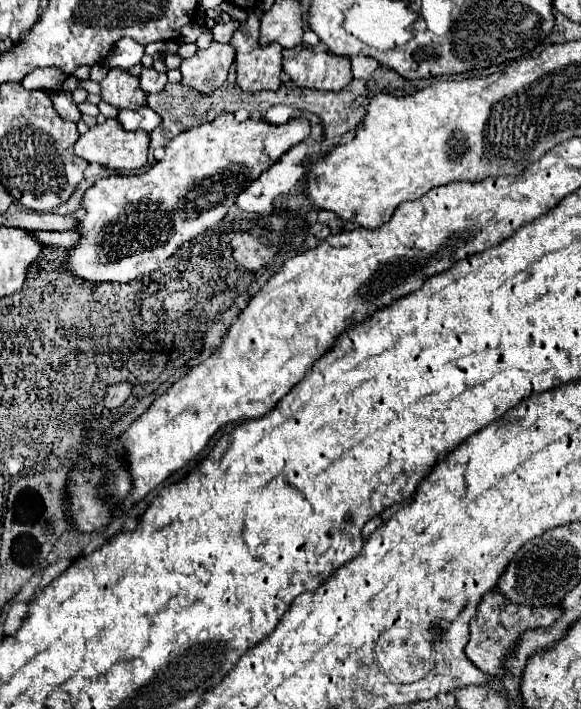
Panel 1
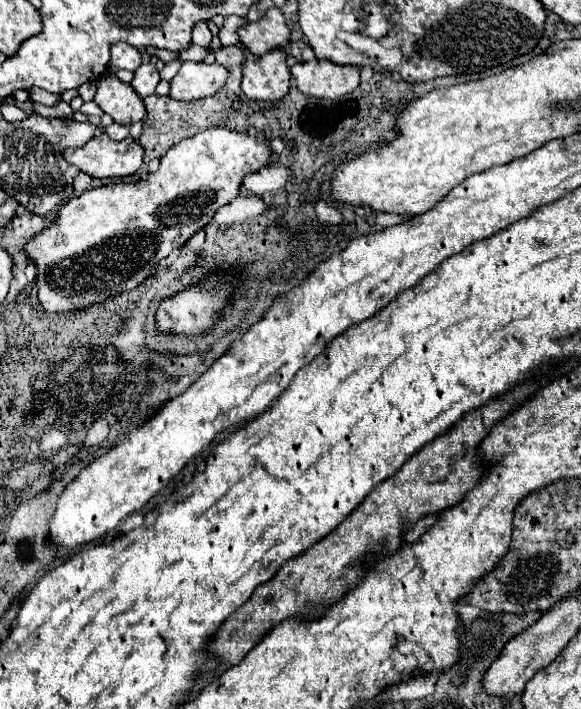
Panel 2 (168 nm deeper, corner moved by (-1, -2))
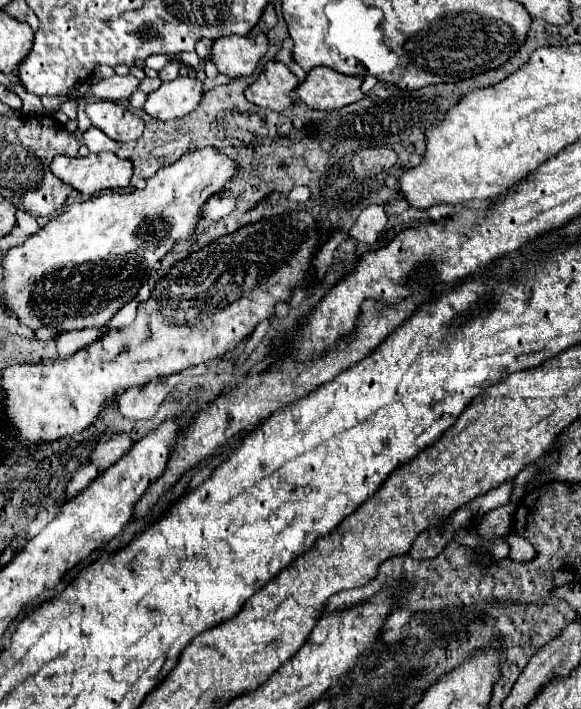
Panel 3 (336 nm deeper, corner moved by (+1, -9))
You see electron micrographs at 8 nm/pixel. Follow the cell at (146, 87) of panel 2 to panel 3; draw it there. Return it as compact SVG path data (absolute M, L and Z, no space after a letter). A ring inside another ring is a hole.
M113 75L93 85L93 93L101 99L111 99L111 101L129 99L131 93L137 91L137 85L139 85L139 79L135 79L133 75L125 75L125 77Z

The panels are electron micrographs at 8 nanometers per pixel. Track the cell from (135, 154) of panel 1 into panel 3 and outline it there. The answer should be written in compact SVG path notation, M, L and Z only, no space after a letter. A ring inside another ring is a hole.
M89 153L87 157L55 157L49 165L53 175L91 197L103 189L125 189L133 175L133 165L115 153Z

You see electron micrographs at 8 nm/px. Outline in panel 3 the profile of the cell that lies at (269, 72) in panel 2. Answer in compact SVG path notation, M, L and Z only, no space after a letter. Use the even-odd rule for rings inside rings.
M269 61L257 81L245 89L245 97L259 107L283 111L293 103L293 91L297 85L299 79L287 69L285 63Z

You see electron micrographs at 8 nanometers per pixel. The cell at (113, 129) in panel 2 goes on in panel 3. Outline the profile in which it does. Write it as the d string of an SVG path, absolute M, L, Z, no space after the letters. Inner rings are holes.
M89 127L87 131L83 131L83 141L87 145L87 149L91 153L101 153L101 151L117 151L121 145L111 141L103 131L95 129L95 127Z

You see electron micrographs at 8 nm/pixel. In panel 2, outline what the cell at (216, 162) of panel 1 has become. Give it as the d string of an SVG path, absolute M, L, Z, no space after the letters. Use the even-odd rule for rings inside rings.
M213 126L171 146L159 170L147 178L105 184L71 198L55 224L27 244L39 268L39 302L47 312L67 312L137 288L159 260L183 246L221 206L239 196L243 178L267 166L271 154L269 138L257 140L247 132Z

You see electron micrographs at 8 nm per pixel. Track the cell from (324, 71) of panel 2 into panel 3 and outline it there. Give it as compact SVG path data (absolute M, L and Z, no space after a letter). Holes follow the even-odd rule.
M327 67L311 69L297 87L297 97L311 109L333 111L363 99L361 77L347 77Z

